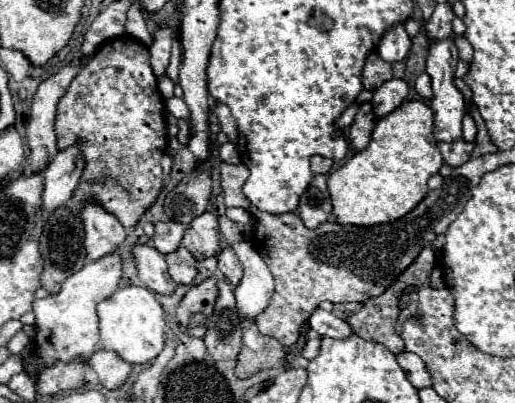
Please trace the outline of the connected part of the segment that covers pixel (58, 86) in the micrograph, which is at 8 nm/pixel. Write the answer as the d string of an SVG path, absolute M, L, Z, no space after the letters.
M81 62L69 64L67 68L45 80L33 96L31 120L27 126L27 144L31 150L31 168L35 172L45 170L45 166L59 152L55 144L55 110L59 98L65 94L71 80L81 70Z

